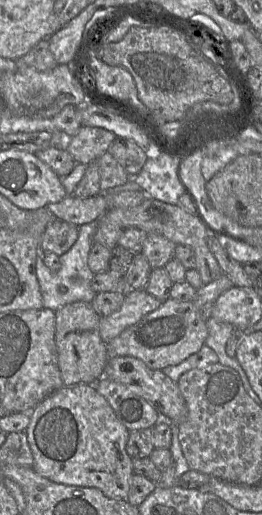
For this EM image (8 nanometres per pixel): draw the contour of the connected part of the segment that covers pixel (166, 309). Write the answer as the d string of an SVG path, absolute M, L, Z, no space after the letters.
M167 299L159 308L144 316L136 324L106 343L108 360L116 356L132 356L142 360L149 368L162 370L175 366L197 353L208 336L207 320L193 301Z

